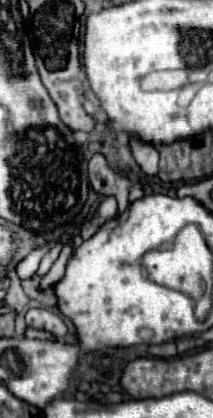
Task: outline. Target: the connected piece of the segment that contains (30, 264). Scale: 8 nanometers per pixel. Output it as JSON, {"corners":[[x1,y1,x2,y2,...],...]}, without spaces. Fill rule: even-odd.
{"corners":[[51,246,37,248,37,250,29,252,29,254,27,254,19,264,17,264,17,274,19,274,19,278,21,278,21,280,27,280,27,278,31,278,31,276,37,272,39,262,41,262,43,254,45,254,49,248,51,248]]}

